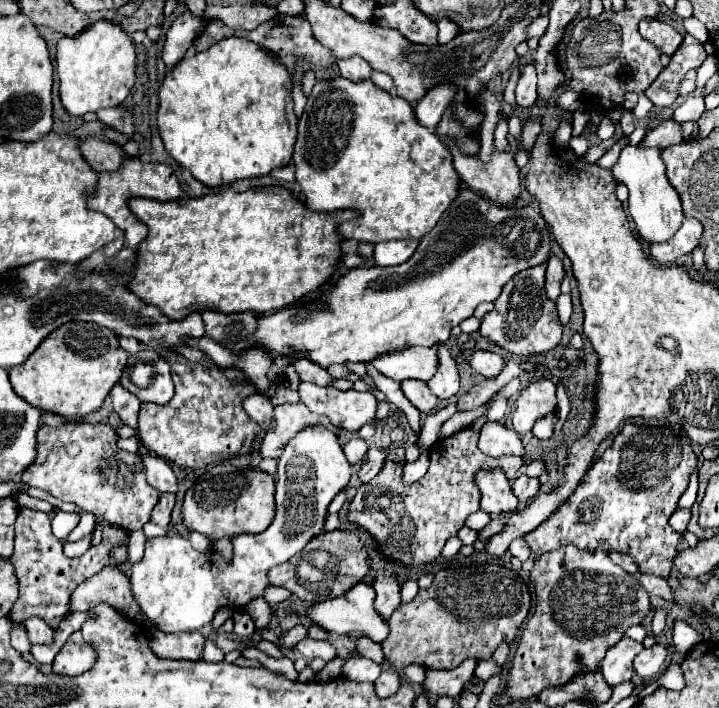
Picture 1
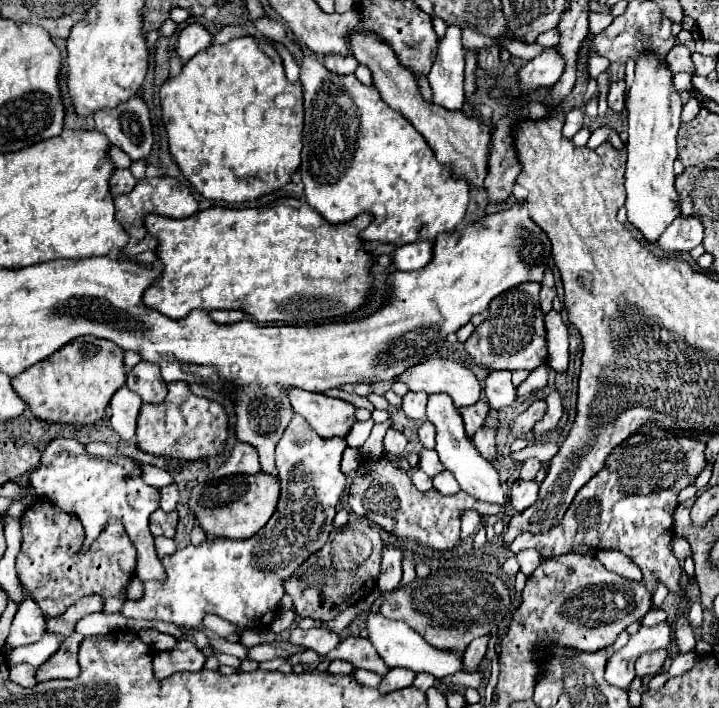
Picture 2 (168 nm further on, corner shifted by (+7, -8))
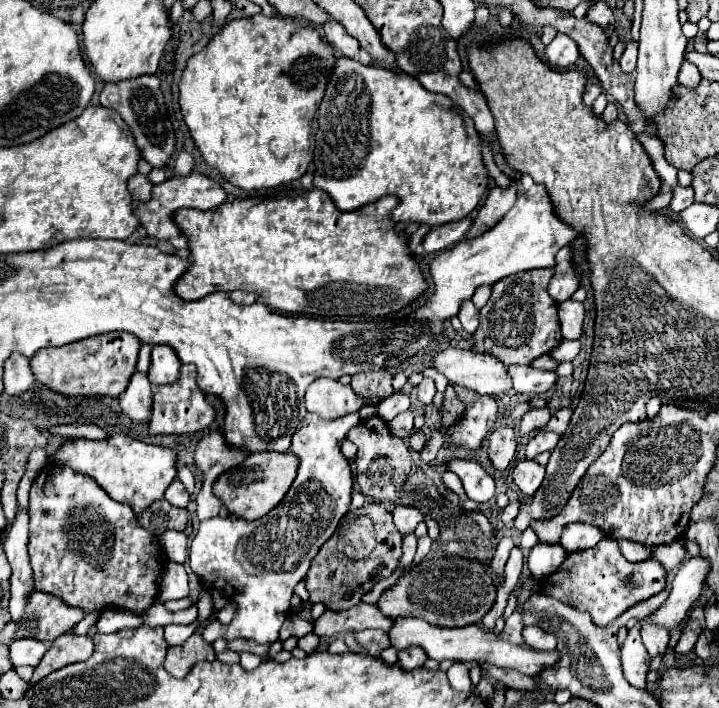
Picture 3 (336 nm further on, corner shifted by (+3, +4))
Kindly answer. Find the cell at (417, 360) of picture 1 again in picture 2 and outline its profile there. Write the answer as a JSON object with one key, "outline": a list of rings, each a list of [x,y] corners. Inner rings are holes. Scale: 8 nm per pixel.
{"outline":[[[440,358],[420,362],[416,368],[408,368],[408,372],[396,376],[396,380],[404,382],[413,392],[446,393],[452,396],[456,408],[474,404],[482,390],[480,382],[468,368]]]}

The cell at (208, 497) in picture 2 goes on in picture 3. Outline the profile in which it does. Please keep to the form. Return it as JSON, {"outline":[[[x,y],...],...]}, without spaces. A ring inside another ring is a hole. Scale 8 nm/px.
{"outline":[[[256,452],[250,454],[242,464],[236,468],[224,472],[216,484],[214,484],[214,494],[222,500],[222,504],[230,510],[232,516],[244,518],[244,520],[256,520],[268,514],[278,502],[286,496],[290,490],[296,472],[298,472],[298,458],[292,452]]]}

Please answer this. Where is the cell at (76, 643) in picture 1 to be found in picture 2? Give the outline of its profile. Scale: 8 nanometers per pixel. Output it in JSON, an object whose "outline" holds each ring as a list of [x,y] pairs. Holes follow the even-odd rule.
{"outline":[[[72,634],[72,636],[64,638],[58,652],[54,652],[50,656],[50,660],[46,660],[38,668],[36,680],[46,682],[46,680],[54,680],[54,678],[78,678],[80,666],[78,666],[76,656],[78,656],[78,646],[82,640],[84,640],[82,634]]]}

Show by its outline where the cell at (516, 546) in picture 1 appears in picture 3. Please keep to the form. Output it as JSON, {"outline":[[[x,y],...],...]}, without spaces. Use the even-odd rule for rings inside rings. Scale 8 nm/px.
{"outline":[[[536,544],[530,550],[528,556],[528,570],[534,578],[544,580],[560,568],[560,564],[566,560],[566,550],[560,544]]]}

